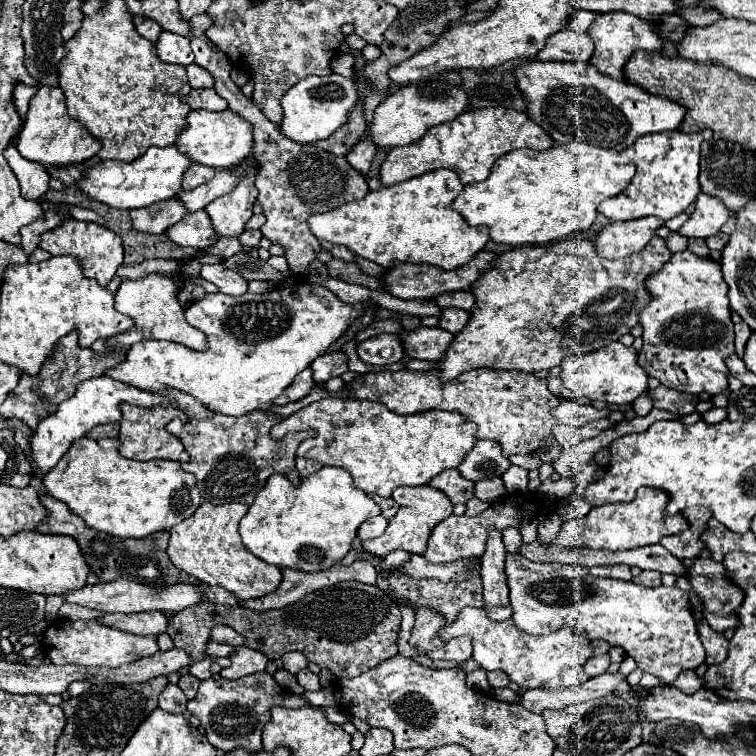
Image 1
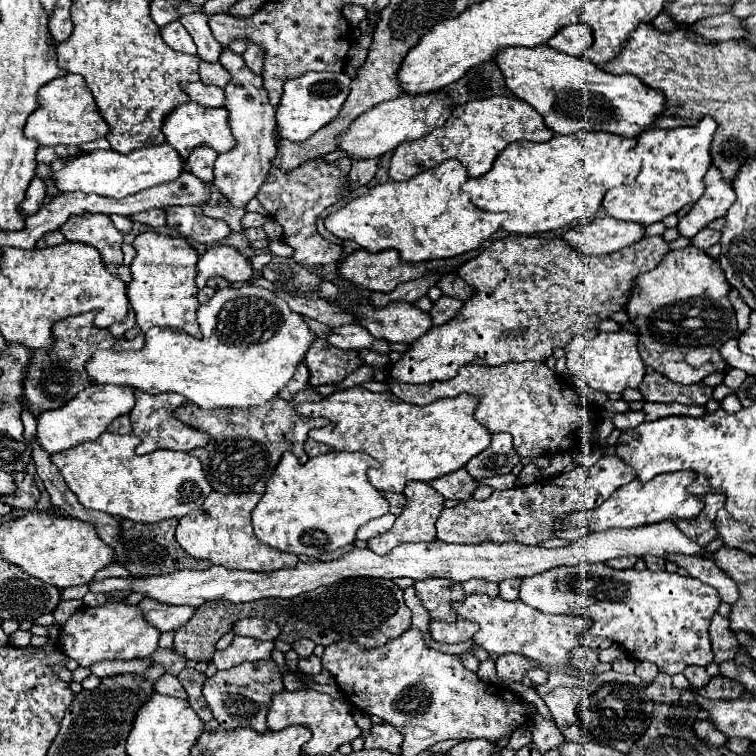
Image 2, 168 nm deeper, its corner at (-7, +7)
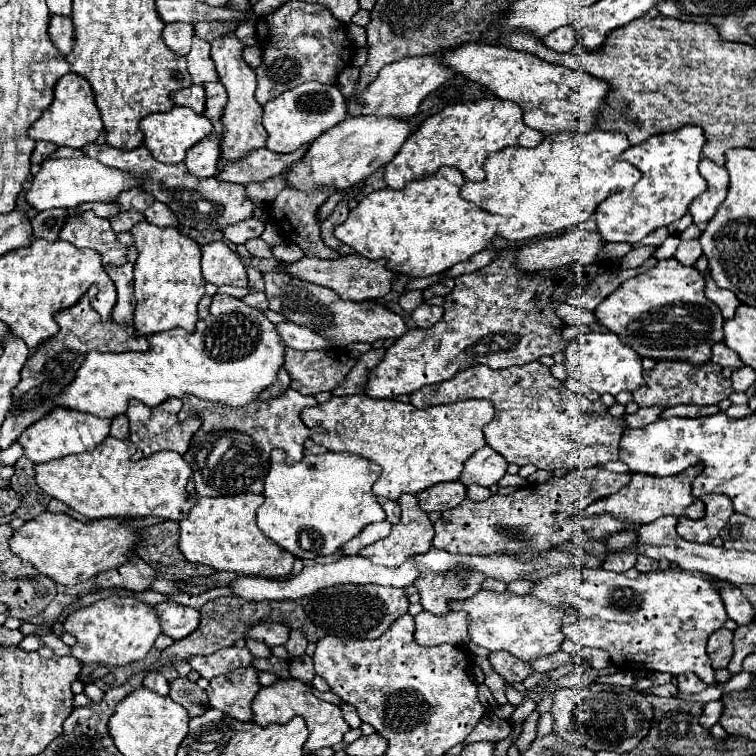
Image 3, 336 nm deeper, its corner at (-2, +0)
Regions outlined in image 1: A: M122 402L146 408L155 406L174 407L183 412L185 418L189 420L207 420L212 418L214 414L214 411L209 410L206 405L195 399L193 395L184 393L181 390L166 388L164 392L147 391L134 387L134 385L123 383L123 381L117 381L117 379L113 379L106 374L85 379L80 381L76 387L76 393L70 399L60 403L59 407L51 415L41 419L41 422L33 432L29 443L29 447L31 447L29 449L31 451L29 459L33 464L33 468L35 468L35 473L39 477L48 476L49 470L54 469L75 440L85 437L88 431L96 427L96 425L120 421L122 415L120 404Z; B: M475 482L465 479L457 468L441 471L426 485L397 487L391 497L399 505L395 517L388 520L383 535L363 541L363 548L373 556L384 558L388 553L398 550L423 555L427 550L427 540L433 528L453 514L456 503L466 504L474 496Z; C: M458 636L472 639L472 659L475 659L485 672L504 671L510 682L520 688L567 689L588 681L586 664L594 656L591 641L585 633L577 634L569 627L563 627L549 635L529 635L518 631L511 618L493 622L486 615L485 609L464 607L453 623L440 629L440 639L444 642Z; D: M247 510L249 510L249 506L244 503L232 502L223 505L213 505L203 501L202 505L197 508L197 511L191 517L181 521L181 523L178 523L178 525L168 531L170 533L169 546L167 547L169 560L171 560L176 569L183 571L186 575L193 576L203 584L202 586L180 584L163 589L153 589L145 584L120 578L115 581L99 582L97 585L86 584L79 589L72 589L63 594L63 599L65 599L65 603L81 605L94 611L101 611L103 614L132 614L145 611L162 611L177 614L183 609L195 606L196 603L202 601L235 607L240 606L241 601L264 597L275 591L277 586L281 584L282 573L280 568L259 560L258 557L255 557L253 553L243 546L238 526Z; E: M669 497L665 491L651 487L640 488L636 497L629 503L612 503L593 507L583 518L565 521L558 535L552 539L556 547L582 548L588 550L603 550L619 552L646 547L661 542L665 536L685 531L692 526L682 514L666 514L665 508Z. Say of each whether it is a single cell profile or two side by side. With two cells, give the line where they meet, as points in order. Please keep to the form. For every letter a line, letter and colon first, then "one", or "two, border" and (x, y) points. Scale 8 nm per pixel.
A: one
B: two, border (427, 484), (440, 490), (453, 504)
C: one
D: two, border (203, 585), (222, 586), (241, 600)
E: one

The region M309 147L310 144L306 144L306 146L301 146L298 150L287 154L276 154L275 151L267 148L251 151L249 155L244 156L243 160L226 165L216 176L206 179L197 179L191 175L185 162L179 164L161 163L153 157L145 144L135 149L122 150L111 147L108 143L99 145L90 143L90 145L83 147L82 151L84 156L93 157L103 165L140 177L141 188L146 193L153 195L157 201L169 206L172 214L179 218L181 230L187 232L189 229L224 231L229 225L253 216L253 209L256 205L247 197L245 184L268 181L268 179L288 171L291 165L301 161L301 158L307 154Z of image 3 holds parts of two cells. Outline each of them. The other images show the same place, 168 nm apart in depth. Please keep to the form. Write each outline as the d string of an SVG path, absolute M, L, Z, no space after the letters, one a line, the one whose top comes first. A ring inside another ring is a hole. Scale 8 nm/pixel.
M108 143L83 147L84 156L93 157L103 165L127 171L128 174L136 174L141 179L141 188L146 193L153 195L157 201L169 206L172 214L179 218L181 230L189 229L203 231L224 231L233 223L244 221L254 215L256 205L246 195L244 185L225 182L217 179L217 176L197 179L191 175L185 162L179 164L164 164L153 157L151 151L145 147L137 147L131 150L122 150L111 147Z
M306 144L287 154L276 154L275 151L267 148L251 151L249 155L244 156L243 160L226 165L216 176L219 180L244 186L251 182L268 181L288 171L297 161L301 161L309 147L310 144Z

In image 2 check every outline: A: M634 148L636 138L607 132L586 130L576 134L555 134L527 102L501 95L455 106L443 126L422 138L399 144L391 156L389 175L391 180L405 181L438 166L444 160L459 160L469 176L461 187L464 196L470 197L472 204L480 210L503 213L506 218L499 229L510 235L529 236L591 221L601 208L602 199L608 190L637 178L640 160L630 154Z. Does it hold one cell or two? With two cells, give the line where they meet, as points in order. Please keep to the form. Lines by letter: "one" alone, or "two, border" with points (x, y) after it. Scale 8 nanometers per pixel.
A: two, border (555, 134), (540, 142), (528, 139), (512, 141), (493, 159), (486, 173), (469, 177)

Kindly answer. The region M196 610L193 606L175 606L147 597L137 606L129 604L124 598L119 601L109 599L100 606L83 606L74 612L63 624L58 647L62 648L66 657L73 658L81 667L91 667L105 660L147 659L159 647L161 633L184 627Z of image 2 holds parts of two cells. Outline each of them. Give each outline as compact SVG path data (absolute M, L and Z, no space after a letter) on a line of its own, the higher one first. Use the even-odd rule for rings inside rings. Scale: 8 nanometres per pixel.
M145 597L137 604L140 611L144 613L145 619L152 624L158 631L176 631L184 627L192 616L195 615L197 608L188 605L175 606Z
M124 598L119 601L109 599L100 606L83 606L74 612L63 624L58 647L79 666L91 667L105 660L147 659L159 647L160 635L161 632L146 621L139 606L129 604Z

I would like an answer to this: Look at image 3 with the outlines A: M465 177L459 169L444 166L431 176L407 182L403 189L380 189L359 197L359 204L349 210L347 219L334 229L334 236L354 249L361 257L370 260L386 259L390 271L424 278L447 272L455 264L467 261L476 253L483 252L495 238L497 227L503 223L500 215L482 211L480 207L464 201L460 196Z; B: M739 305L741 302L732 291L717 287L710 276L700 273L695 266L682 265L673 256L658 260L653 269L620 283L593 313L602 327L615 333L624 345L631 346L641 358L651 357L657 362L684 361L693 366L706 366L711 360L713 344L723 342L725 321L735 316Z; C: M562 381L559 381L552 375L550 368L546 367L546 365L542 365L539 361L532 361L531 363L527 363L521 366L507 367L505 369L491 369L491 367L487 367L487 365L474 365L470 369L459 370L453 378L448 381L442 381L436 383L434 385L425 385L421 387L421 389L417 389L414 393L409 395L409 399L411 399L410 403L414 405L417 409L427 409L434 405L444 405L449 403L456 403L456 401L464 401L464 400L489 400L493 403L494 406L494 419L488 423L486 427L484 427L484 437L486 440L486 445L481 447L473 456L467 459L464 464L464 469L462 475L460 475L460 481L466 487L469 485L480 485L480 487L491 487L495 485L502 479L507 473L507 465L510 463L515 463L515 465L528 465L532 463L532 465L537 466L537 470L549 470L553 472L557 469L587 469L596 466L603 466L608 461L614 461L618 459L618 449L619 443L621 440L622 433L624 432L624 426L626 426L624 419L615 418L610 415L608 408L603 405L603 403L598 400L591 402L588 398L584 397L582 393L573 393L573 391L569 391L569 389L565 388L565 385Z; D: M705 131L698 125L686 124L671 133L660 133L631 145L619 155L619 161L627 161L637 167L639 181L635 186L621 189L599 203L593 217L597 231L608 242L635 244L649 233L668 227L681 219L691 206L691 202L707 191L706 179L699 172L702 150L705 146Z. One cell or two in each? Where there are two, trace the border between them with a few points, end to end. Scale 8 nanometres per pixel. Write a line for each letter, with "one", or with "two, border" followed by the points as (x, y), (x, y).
A: one
B: two, border (707, 275), (703, 287), (704, 294), (726, 319)
C: two, border (486, 444), (499, 454), (507, 464)
D: one

